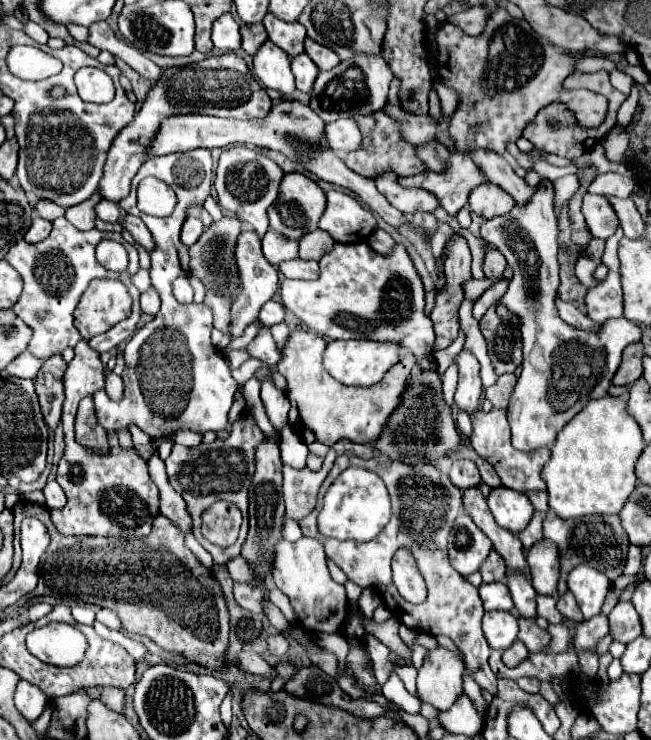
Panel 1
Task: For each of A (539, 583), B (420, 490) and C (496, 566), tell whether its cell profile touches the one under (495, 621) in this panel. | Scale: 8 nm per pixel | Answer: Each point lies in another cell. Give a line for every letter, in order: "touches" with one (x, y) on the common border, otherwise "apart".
A: apart
B: touches (483, 632)
C: apart

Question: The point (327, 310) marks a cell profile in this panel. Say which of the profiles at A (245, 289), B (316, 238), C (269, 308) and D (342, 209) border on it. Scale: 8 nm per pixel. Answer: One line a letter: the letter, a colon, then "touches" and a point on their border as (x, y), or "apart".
A: touches (279, 285)
B: touches (326, 252)
C: touches (282, 304)
D: touches (351, 242)

